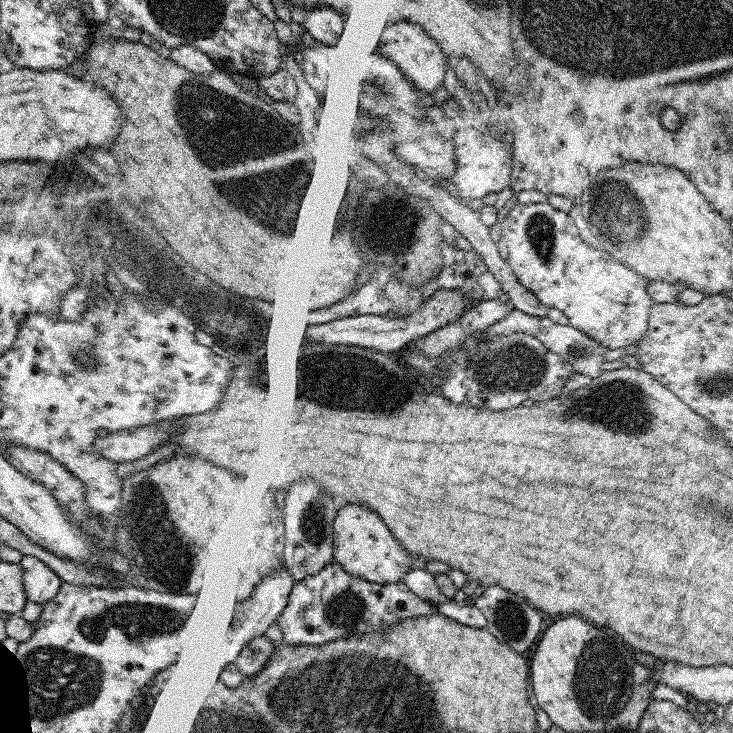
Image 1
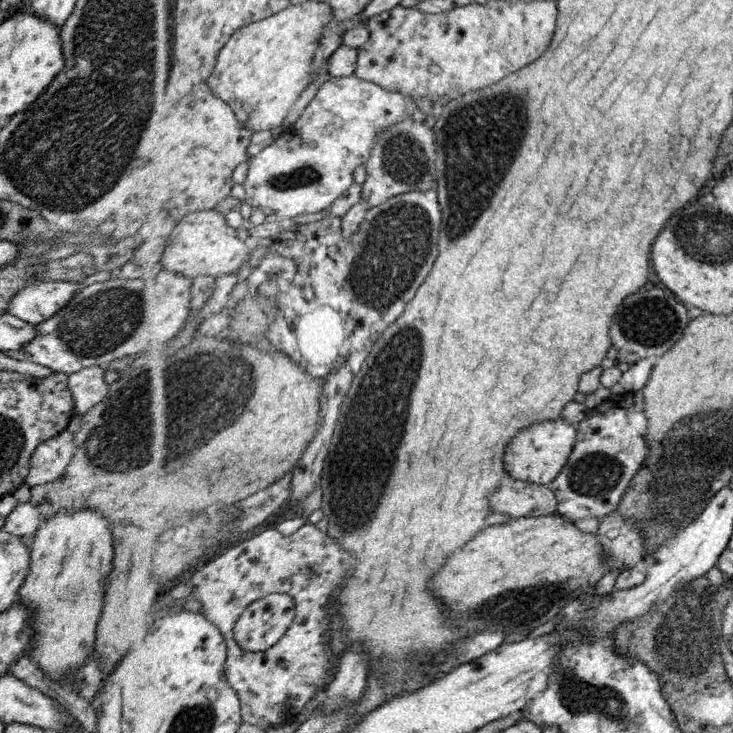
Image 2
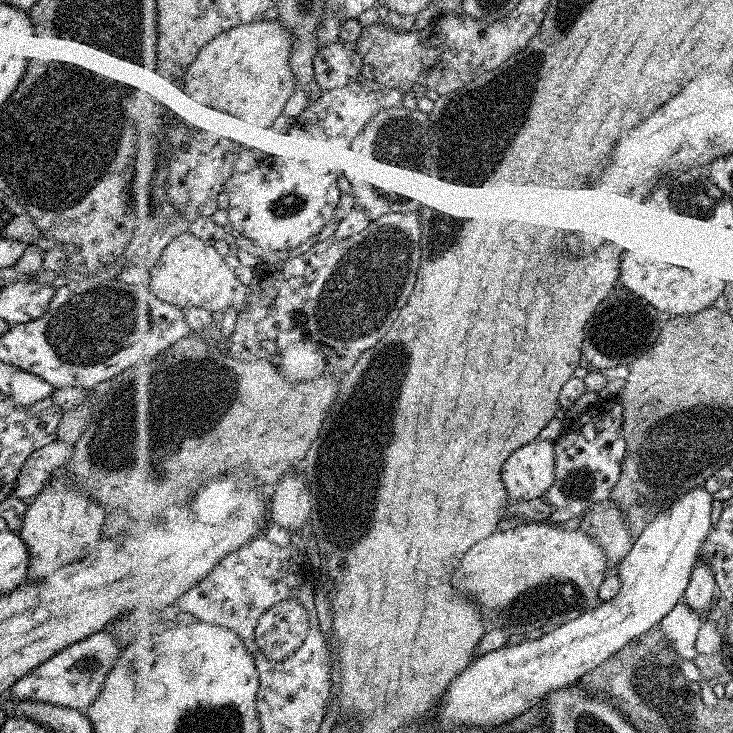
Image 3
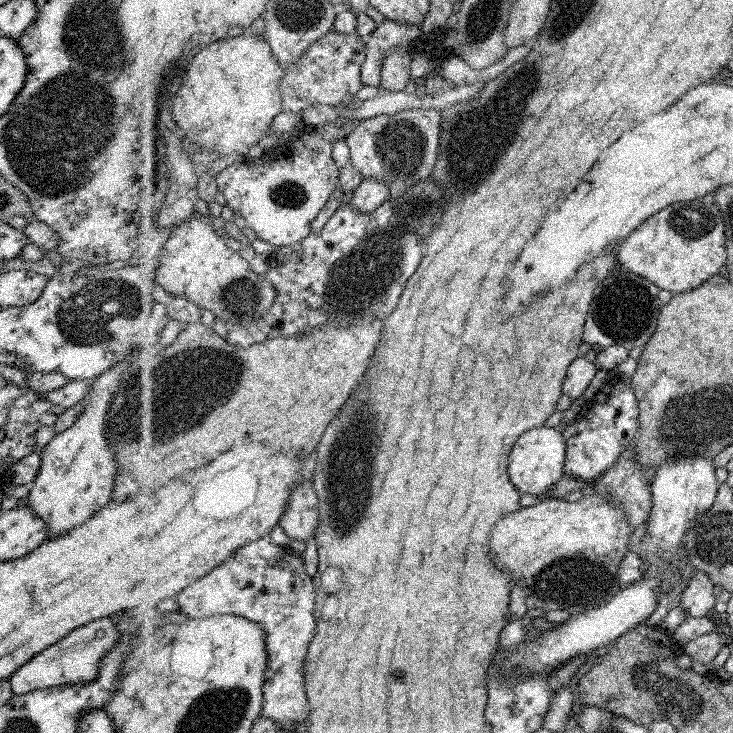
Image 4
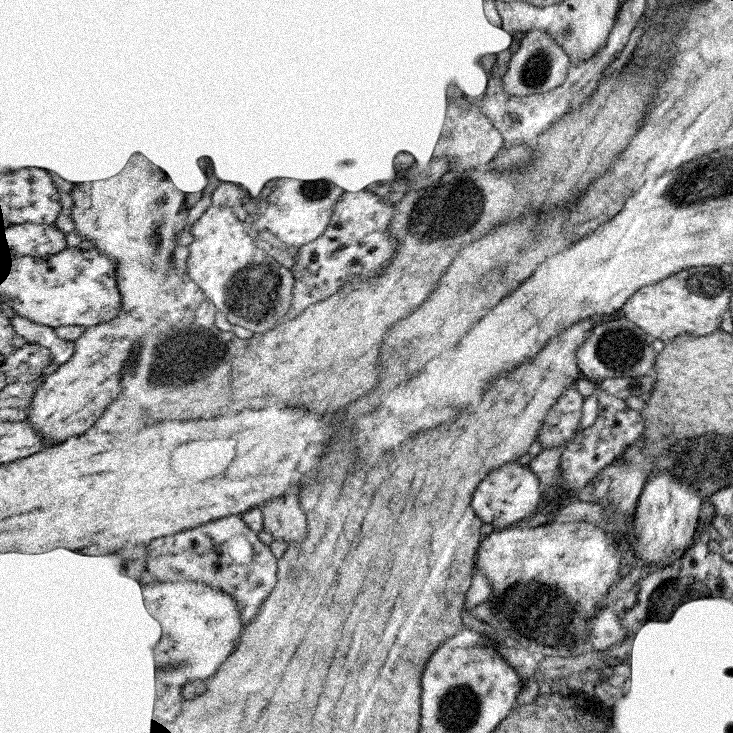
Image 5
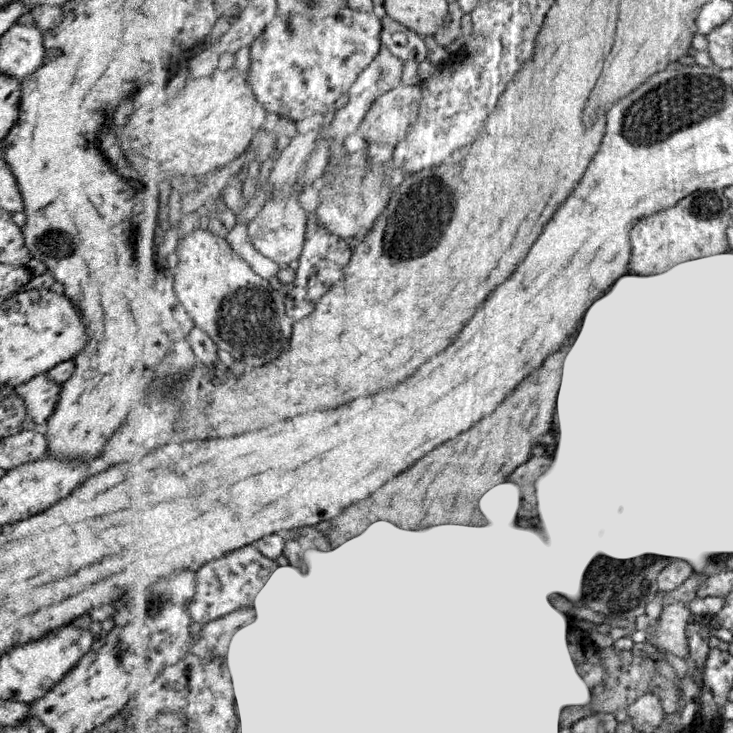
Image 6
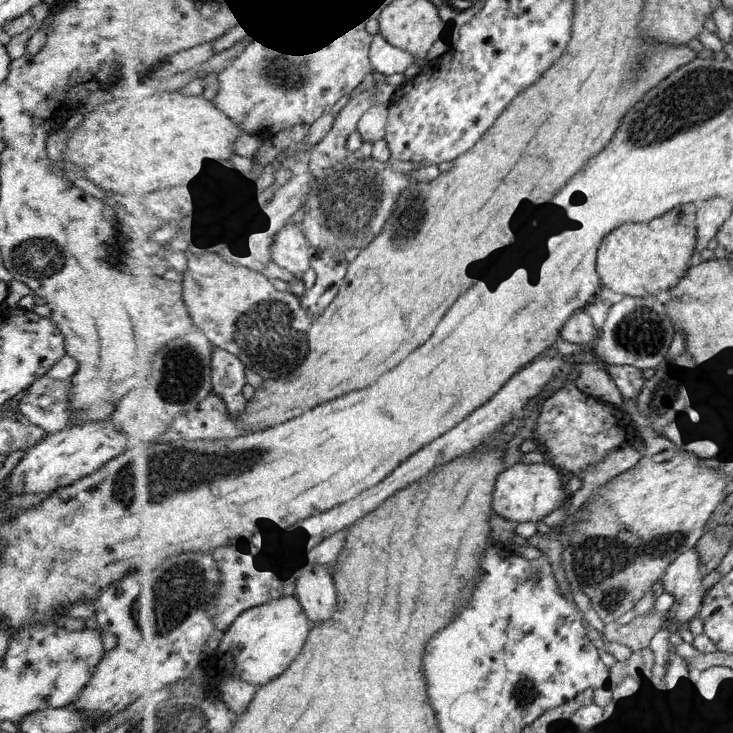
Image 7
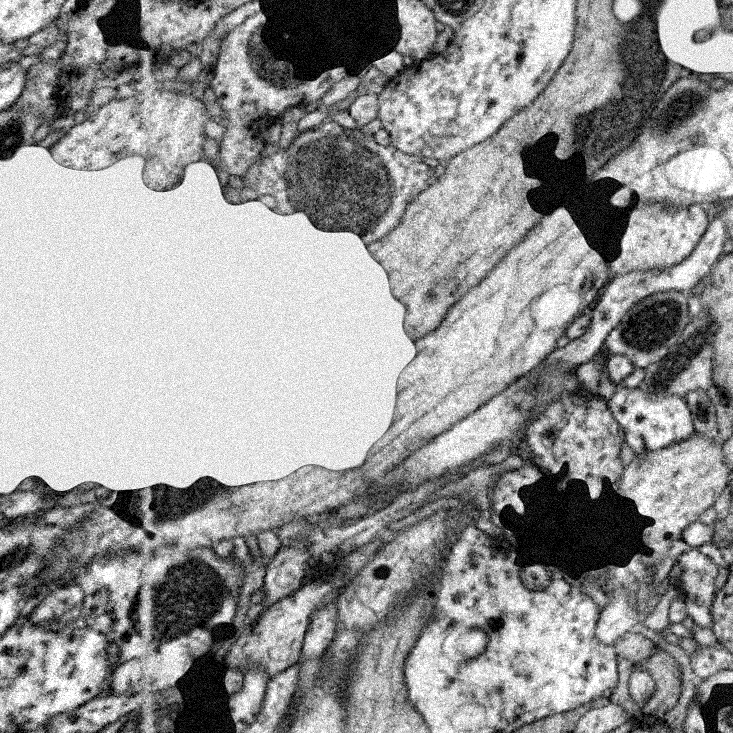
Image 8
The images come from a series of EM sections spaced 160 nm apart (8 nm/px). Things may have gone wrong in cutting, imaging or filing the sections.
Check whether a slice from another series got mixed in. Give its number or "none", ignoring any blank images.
none

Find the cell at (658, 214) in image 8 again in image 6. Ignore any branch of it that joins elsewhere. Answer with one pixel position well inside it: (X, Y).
(670, 248)

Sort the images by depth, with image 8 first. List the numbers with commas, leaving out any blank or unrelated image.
8, 7, 6, 5, 4, 3, 2, 1

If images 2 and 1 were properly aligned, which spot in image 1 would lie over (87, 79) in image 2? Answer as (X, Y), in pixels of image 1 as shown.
(620, 5)

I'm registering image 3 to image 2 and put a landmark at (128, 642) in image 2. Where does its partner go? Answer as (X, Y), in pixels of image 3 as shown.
(131, 650)

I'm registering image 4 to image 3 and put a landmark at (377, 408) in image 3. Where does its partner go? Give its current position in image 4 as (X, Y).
(382, 390)

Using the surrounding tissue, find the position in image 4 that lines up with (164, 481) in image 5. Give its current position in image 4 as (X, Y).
(188, 527)

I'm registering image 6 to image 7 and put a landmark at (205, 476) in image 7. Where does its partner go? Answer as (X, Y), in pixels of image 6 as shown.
(200, 482)

